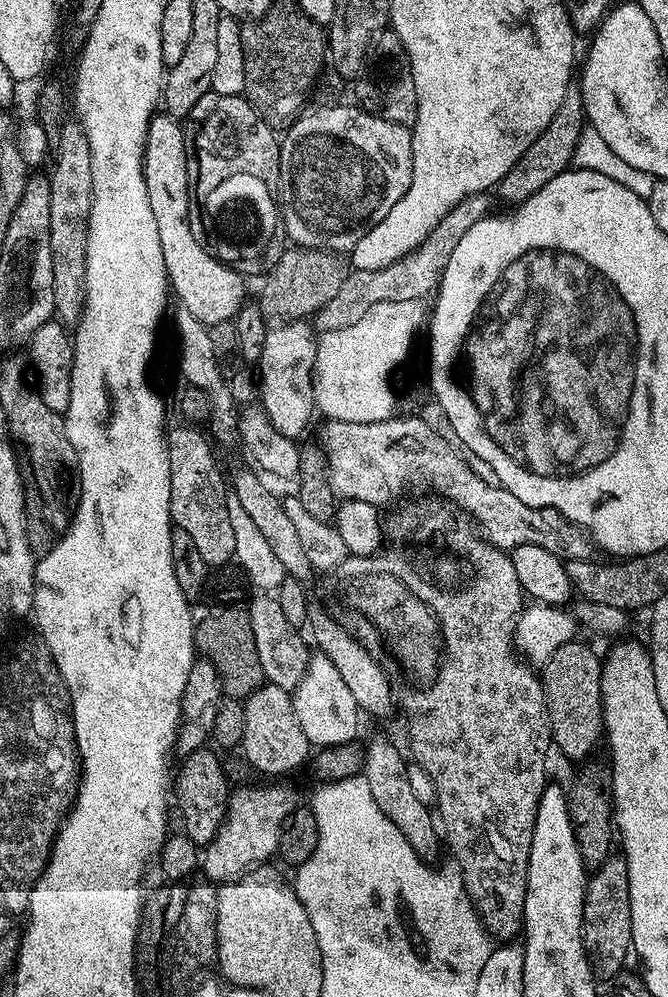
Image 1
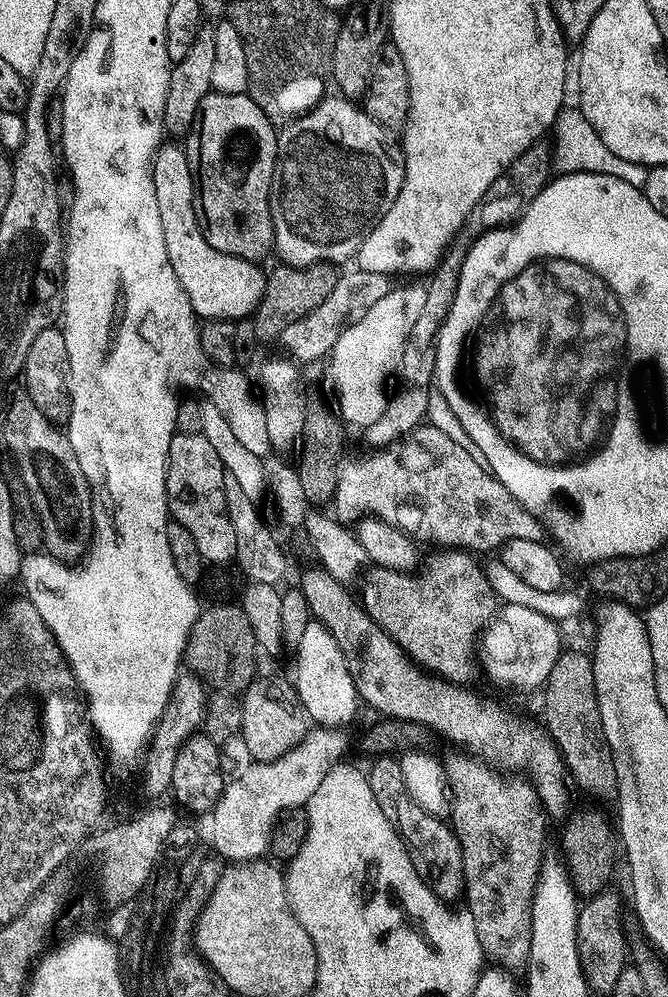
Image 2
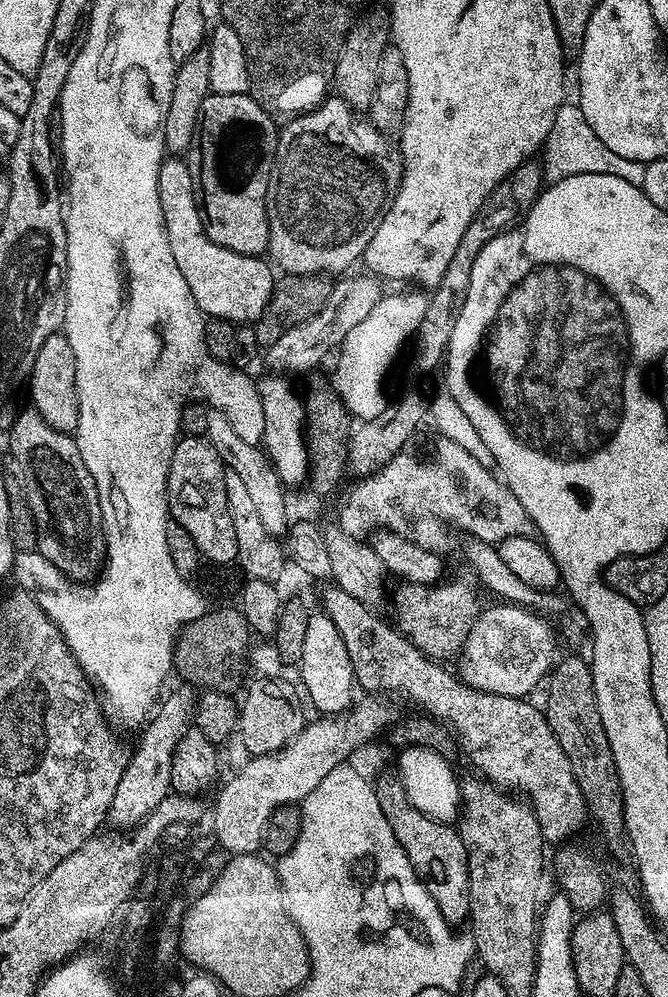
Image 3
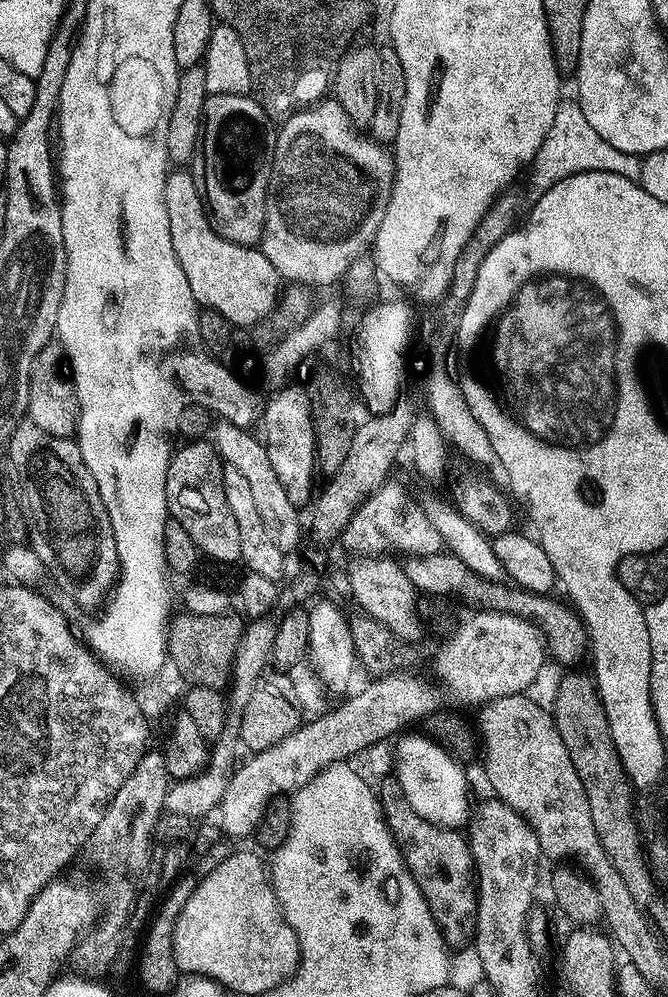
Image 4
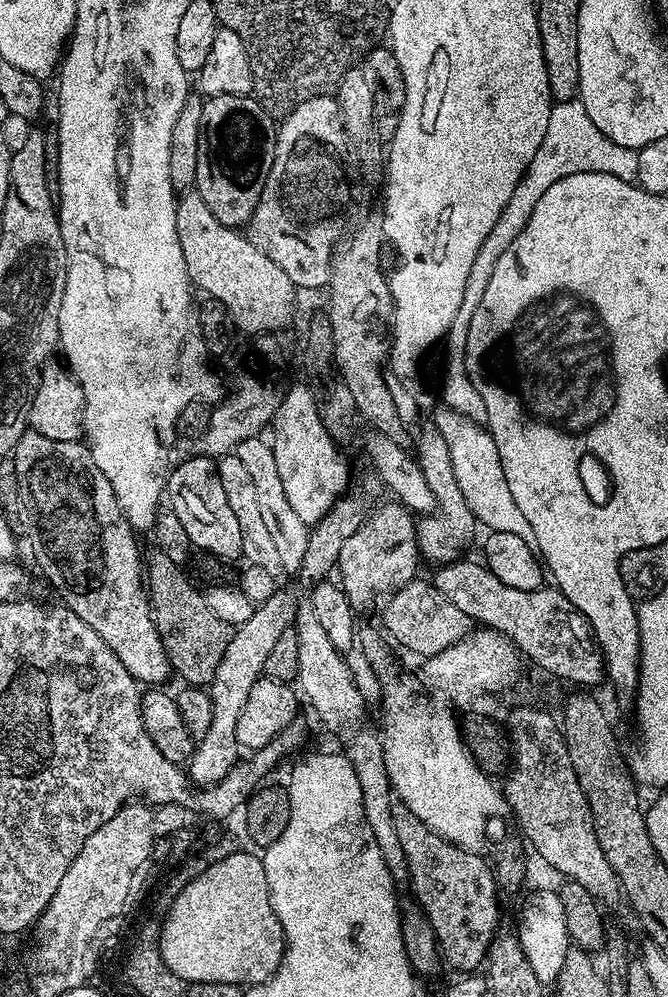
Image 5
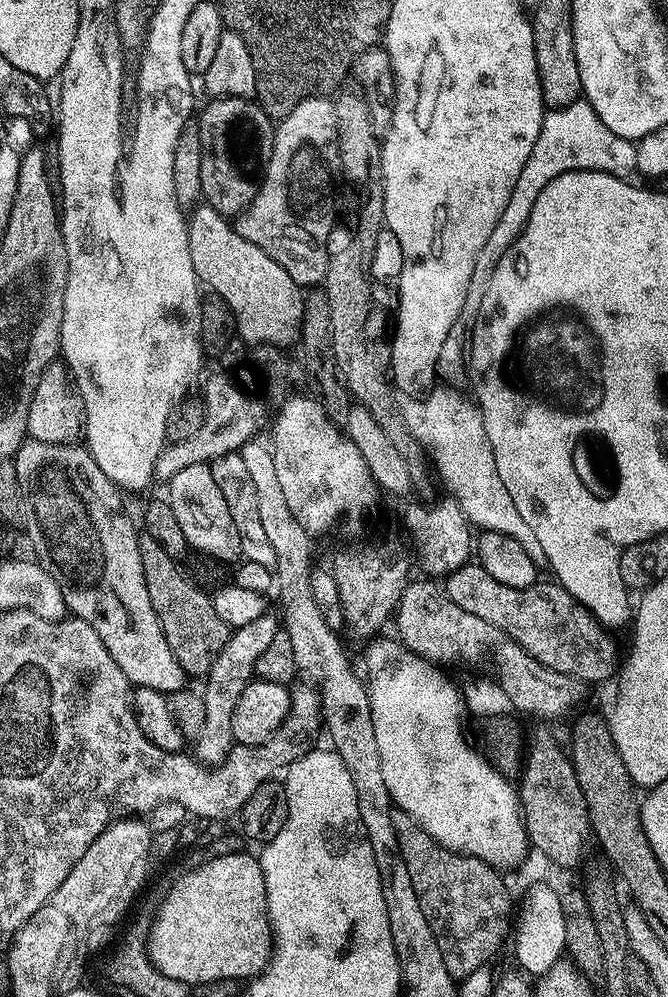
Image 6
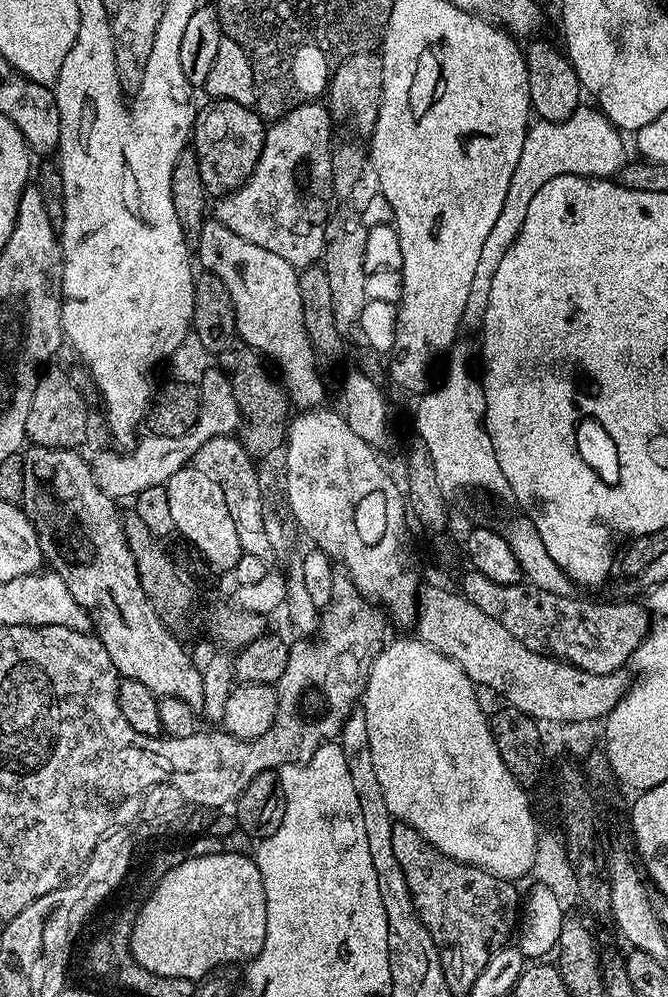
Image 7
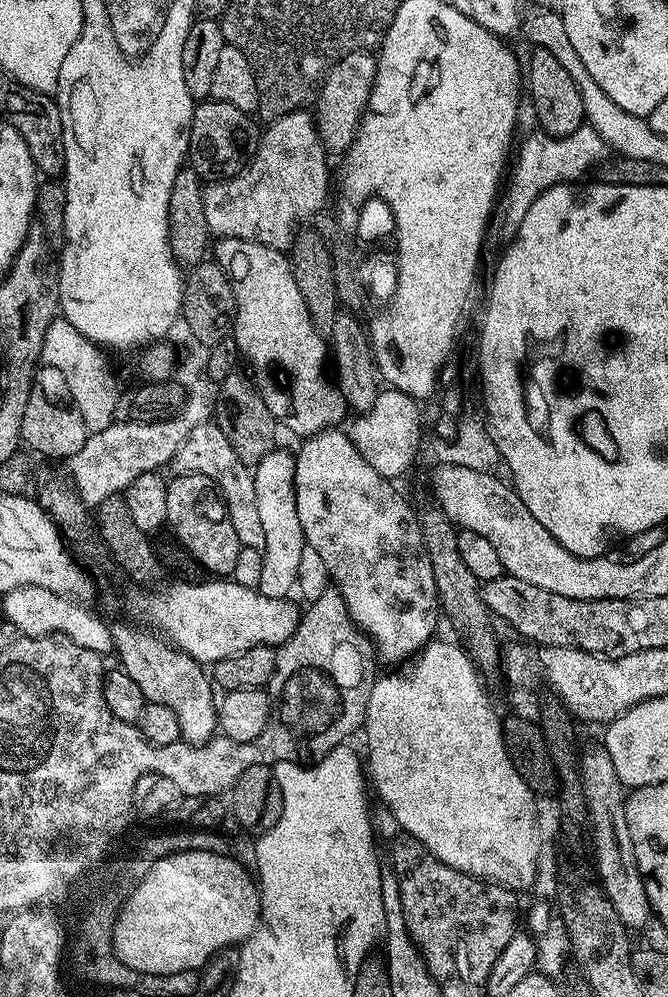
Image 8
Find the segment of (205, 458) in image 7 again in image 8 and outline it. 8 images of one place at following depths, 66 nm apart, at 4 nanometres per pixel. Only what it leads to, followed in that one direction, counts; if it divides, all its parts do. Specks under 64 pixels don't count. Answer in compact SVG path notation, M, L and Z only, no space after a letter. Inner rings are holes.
M209 422L199 424L190 434L190 438L174 454L170 465L171 471L178 476L188 472L202 474L220 486L220 495L224 497L230 522L234 522L234 530L238 534L241 545L245 548L264 549L266 546L265 531L262 530L261 516L258 514L258 501L255 493L255 478L253 469L245 465L230 438L219 423Z

